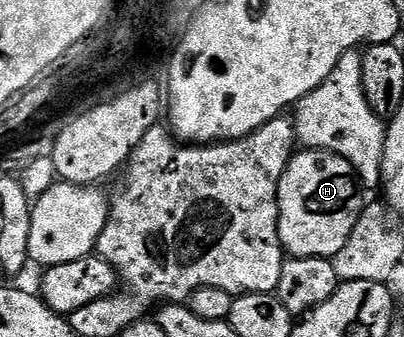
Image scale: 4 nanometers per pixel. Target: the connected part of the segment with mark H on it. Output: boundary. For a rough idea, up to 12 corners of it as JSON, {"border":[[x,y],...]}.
{"border":[[327,150],[292,153],[279,239],[293,258],[332,259],[365,198]]}

